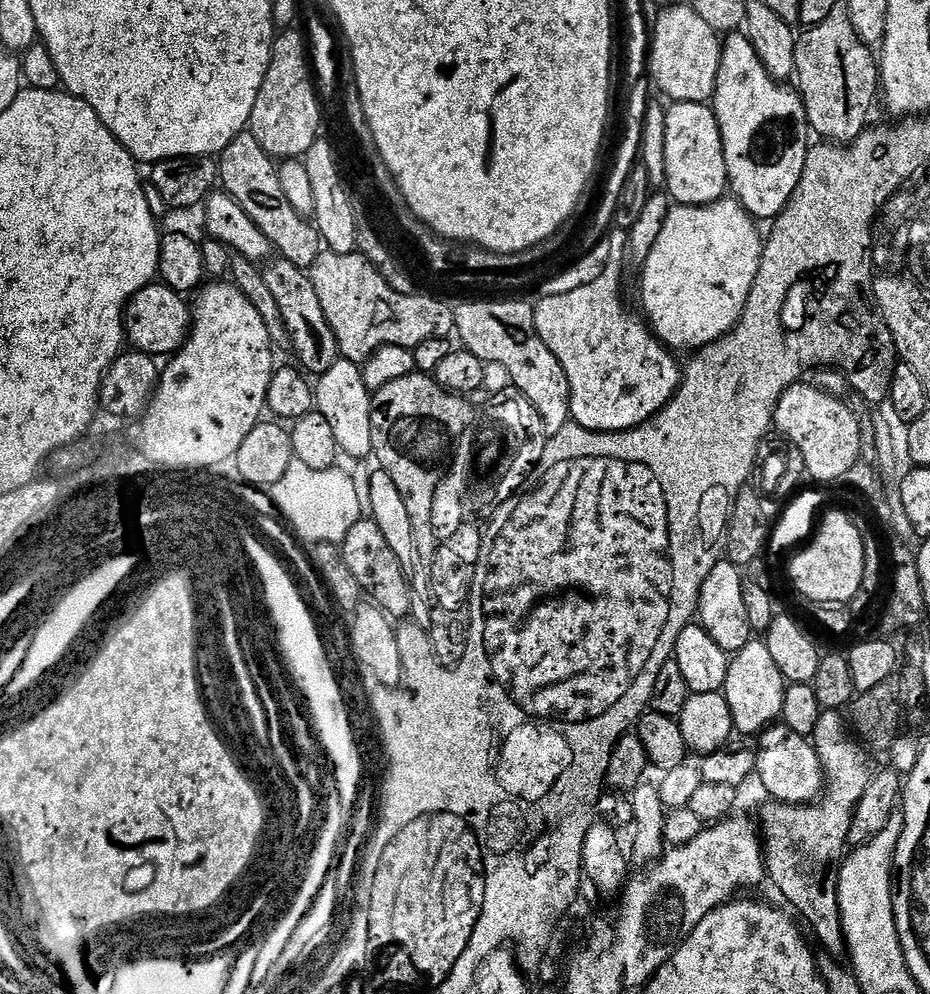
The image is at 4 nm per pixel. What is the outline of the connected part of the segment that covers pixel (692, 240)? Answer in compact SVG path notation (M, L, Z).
M723 198L696 207L679 205L670 208L665 226L650 250L649 257L642 264L644 273L640 276L643 315L653 335L665 347L675 351L699 350L733 330L754 286L764 250L762 232L760 234L756 227L757 221L749 216L748 211L735 198Z

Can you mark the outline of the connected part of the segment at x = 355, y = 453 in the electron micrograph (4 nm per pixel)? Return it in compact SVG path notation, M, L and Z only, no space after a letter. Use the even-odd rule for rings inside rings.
M339 358L328 371L319 375L313 389L315 409L320 412L334 433L337 449L356 460L372 456L370 410L371 389L365 386L363 369L349 360Z

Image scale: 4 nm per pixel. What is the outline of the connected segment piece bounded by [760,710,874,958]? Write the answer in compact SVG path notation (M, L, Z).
M821 711L817 726L810 737L824 771L826 787L822 793L822 798L811 804L768 802L768 805L764 808L764 813L760 816L761 822L764 823L762 847L764 849L764 867L767 879L770 884L772 880L773 886L796 907L797 913L795 912L795 915L801 921L804 919L812 927L813 934L828 947L827 955L832 958L843 957L846 949L844 946L844 931L840 922L838 894L836 893L838 872L835 867L831 868L831 864L833 866L839 865L846 849L849 847L848 835L850 834L852 815L856 809L856 804L862 798L862 794L866 794L866 786L874 775L873 769L868 769L867 754L869 755L869 753L854 739L845 717L844 720L842 717L843 715L840 712Z

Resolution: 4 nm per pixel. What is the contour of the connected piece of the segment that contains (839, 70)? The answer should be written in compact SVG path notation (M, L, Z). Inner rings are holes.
M841 2L838 6L834 6L834 11L825 20L818 22L818 26L799 33L796 42L794 80L798 85L800 98L804 101L809 129L815 135L817 132L825 141L835 142L837 145L849 145L869 127L868 115L872 112L872 103L875 100L877 103L878 100L880 70L873 49L863 44L850 22L847 3Z

